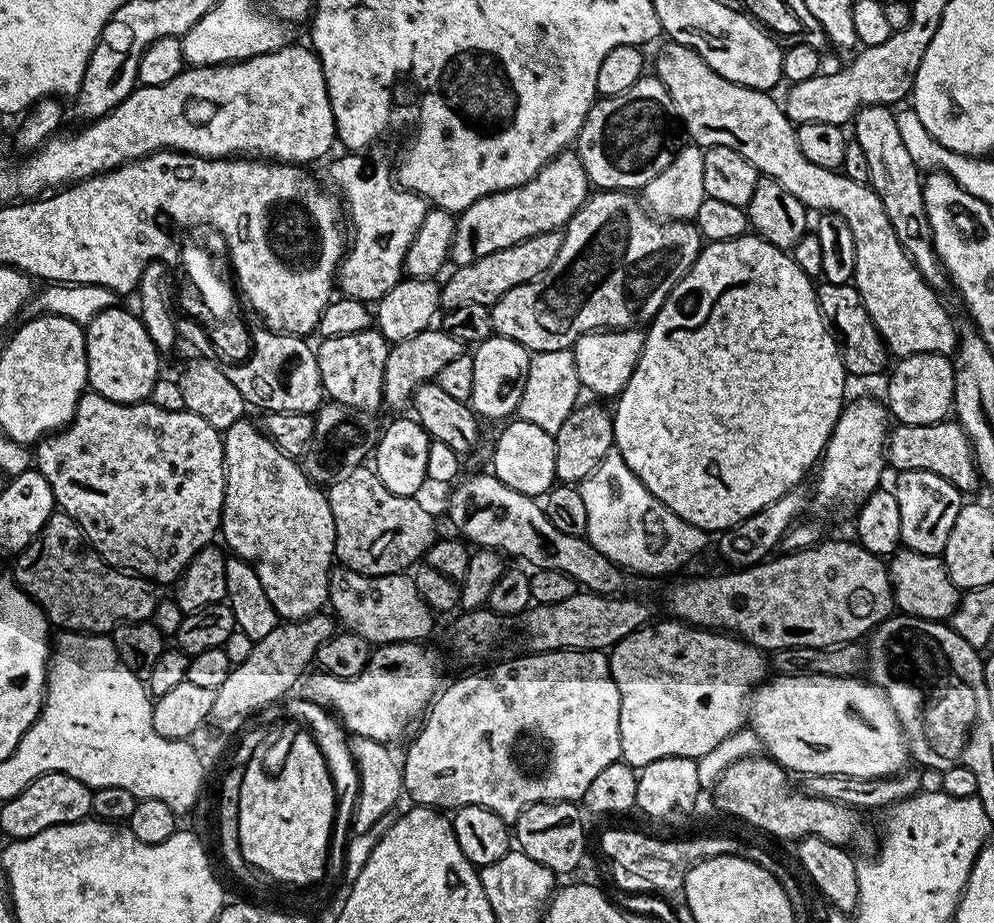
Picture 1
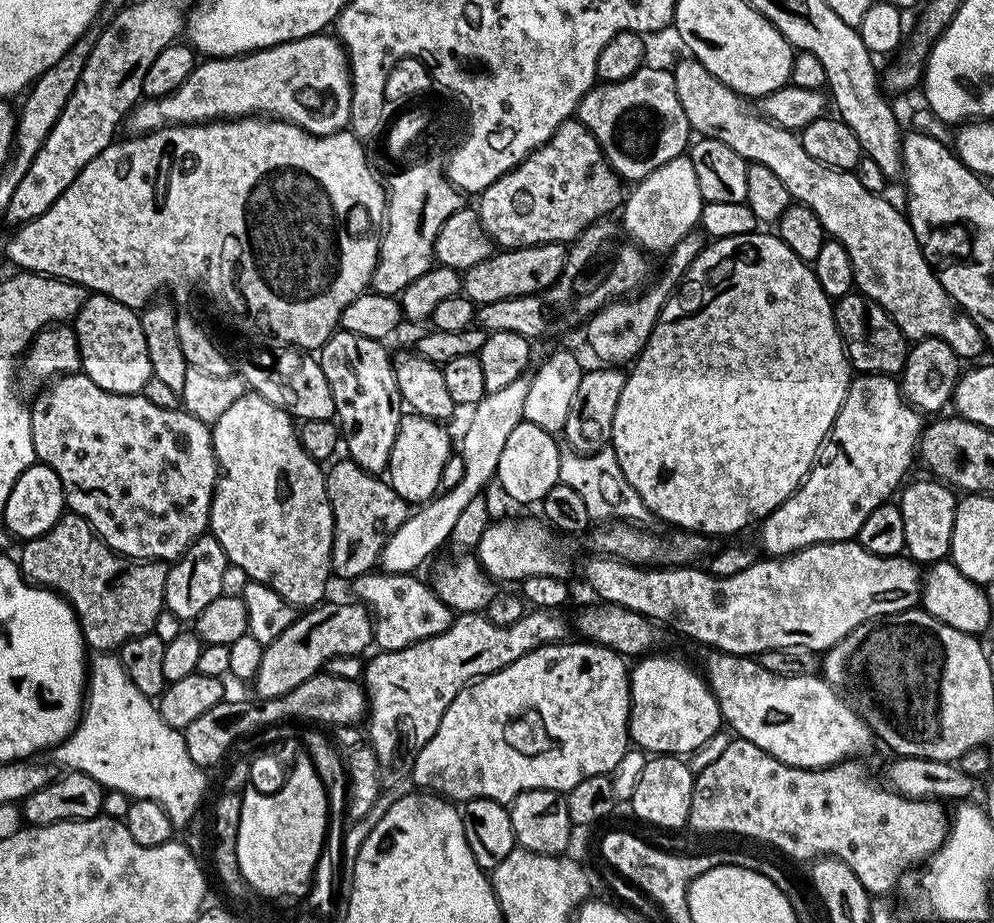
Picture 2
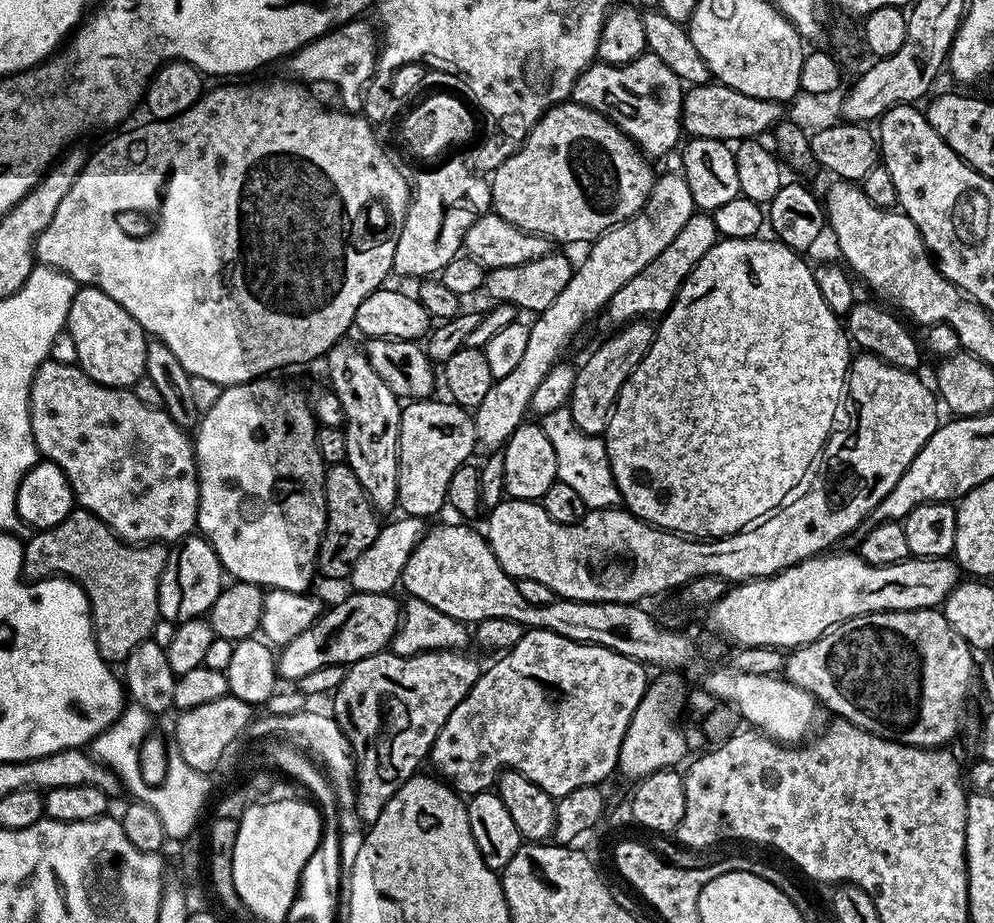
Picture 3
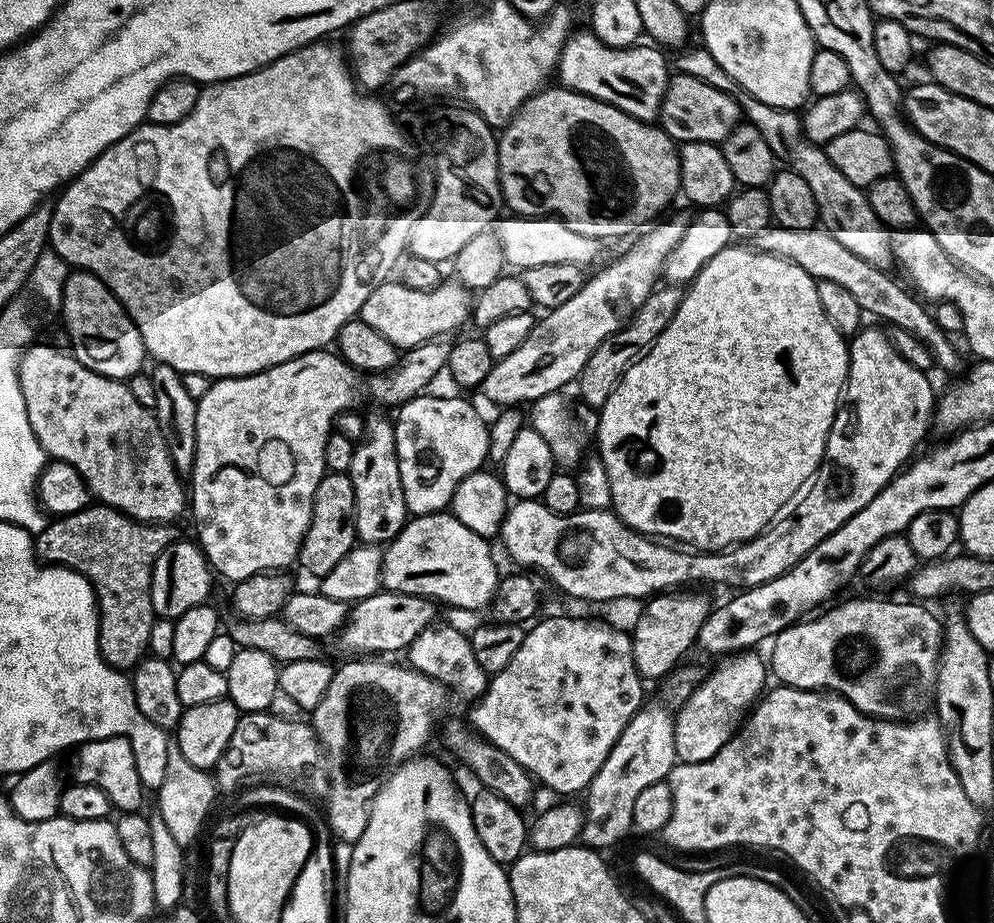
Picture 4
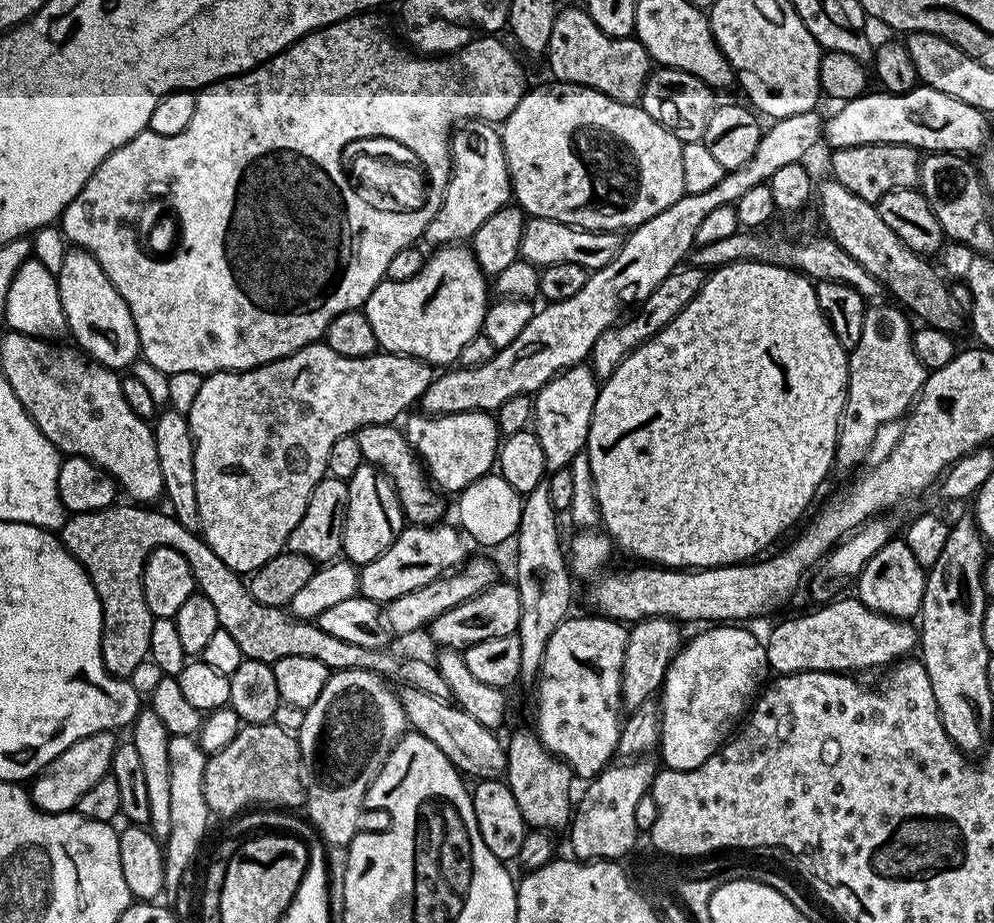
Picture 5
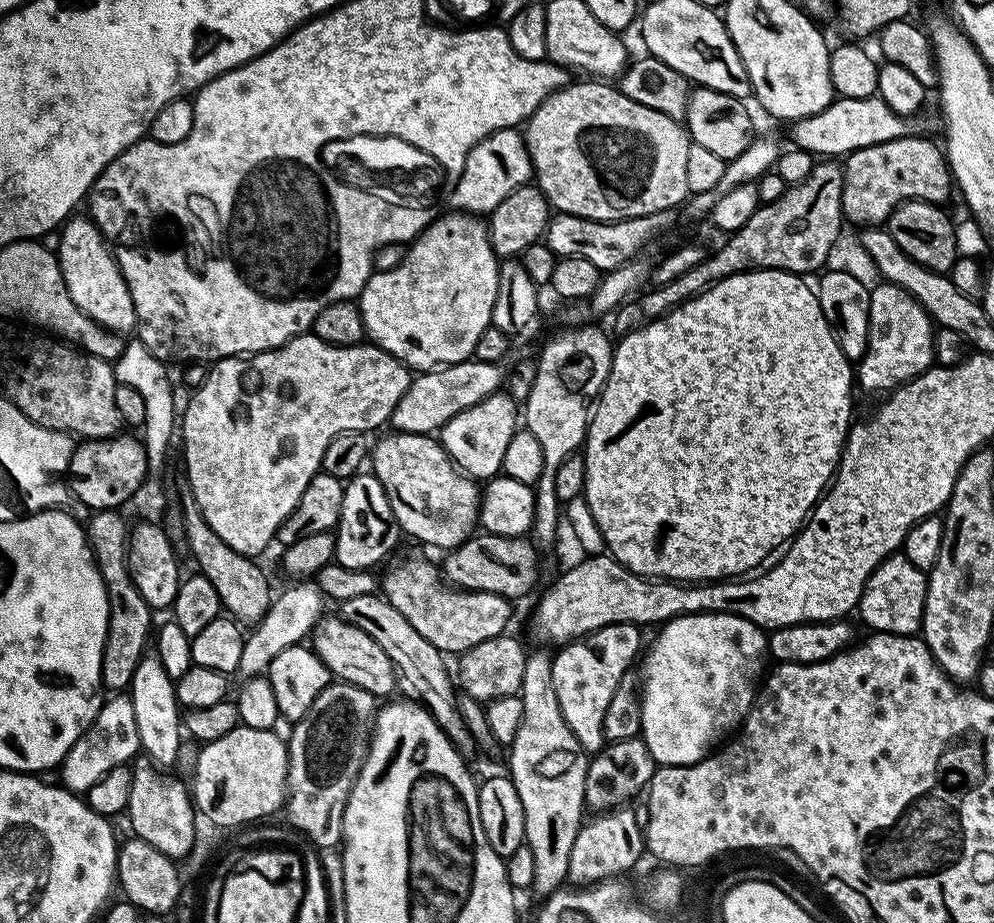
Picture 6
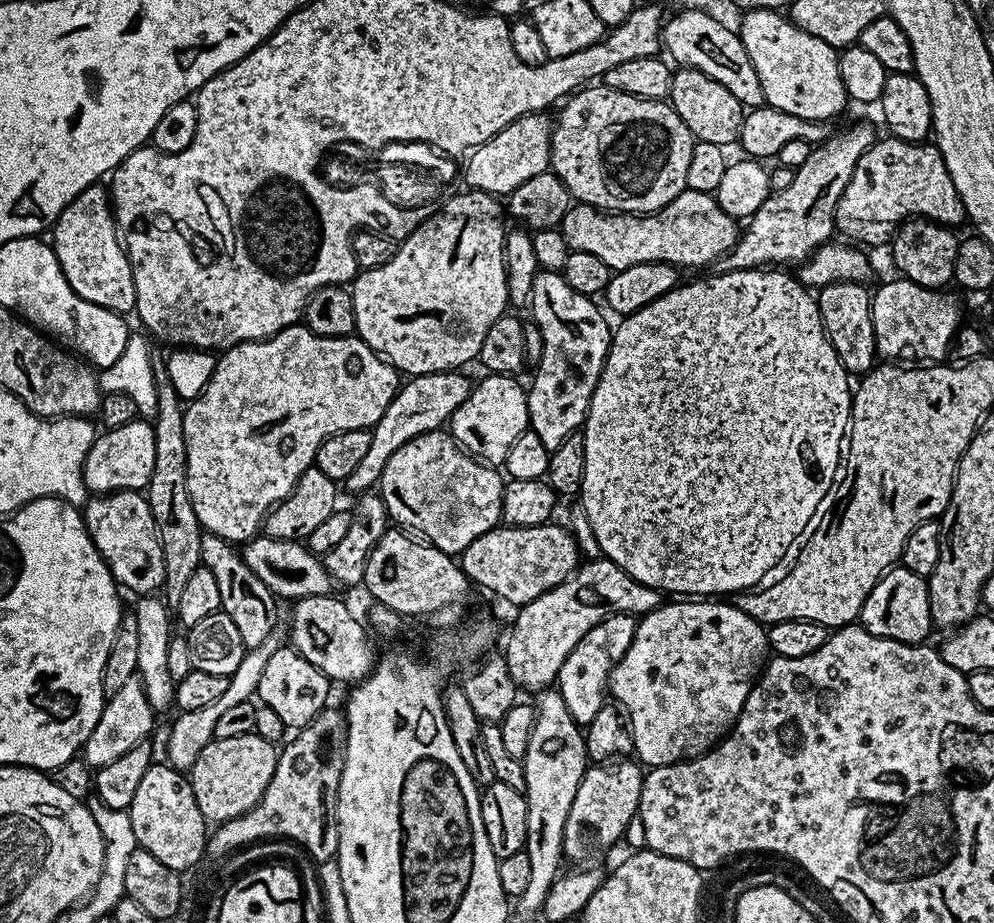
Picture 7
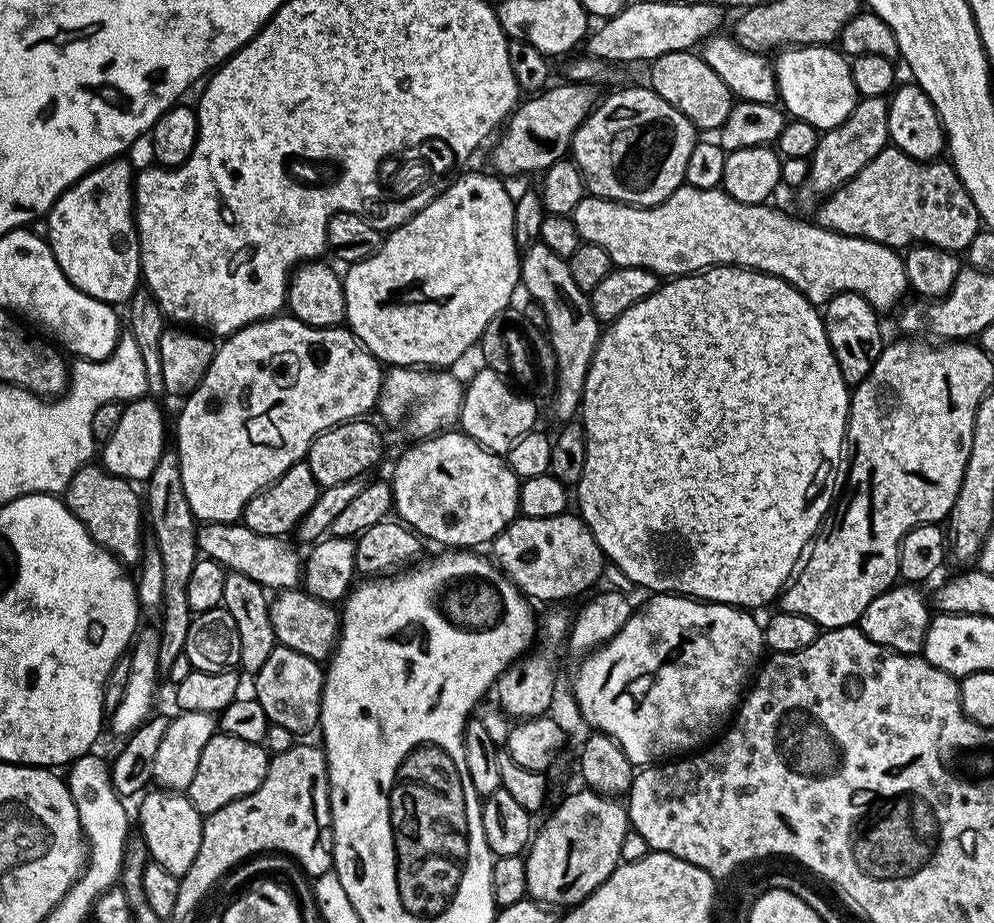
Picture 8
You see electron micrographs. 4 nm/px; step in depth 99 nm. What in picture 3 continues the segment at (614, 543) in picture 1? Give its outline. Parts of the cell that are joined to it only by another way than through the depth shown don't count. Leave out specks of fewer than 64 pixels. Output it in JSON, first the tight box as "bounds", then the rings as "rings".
{"bounds":[539,406,622,510],"rings":[[[566,406],[550,410],[550,414],[546,414],[539,421],[539,426],[546,434],[546,438],[550,438],[550,446],[554,446],[556,479],[566,482],[566,486],[571,486],[582,497],[582,502],[586,502],[589,510],[614,508],[621,503],[622,497],[614,482],[603,436],[591,436],[578,430]]]}

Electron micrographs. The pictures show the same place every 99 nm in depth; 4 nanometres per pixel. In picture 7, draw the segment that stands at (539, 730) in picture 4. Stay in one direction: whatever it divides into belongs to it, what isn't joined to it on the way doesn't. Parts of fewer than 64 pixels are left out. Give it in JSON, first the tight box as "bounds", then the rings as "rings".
{"bounds":[558,612,637,726],"rings":[[[613,612],[605,620],[600,620],[574,650],[562,662],[558,677],[558,691],[566,702],[566,710],[570,710],[573,720],[581,726],[587,726],[594,721],[598,710],[606,703],[606,689],[616,663],[626,654],[630,642],[634,642],[637,617],[627,612]]]}

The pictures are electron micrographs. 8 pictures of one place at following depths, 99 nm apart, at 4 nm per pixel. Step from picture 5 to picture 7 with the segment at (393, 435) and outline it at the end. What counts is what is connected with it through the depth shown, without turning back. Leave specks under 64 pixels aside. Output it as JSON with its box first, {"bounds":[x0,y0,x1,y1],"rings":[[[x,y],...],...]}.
{"bounds":[378,430,505,554],"rings":[[[437,430],[406,442],[390,454],[390,462],[380,475],[378,494],[397,525],[419,534],[438,550],[459,554],[474,538],[482,538],[501,523],[505,483],[495,467],[465,452],[447,431]]]}

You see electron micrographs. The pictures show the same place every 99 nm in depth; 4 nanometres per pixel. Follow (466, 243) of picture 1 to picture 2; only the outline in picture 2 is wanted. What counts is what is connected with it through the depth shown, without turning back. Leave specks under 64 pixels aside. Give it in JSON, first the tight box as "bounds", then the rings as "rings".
{"bounds":[478,119,622,249],"rings":[[[579,119],[565,120],[562,126],[549,138],[544,145],[536,148],[514,170],[502,174],[498,182],[479,193],[478,211],[480,221],[493,245],[501,249],[529,248],[535,244],[564,244],[571,242],[584,229],[595,224],[598,220],[611,217],[612,211],[619,209],[622,204],[622,181],[616,171],[608,165],[604,149],[594,138],[585,124]]]}

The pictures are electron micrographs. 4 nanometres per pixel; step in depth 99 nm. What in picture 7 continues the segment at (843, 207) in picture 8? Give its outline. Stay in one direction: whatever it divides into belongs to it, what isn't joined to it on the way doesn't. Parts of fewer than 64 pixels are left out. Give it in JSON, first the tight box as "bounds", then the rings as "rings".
{"bounds":[835,139,965,245],"rings":[[[877,139],[876,143],[870,146],[870,150],[866,150],[866,154],[858,158],[858,166],[854,166],[854,174],[846,190],[842,190],[838,198],[835,231],[839,235],[841,232],[842,235],[849,236],[849,238],[844,238],[852,242],[859,242],[861,245],[887,245],[896,235],[896,229],[909,218],[923,218],[932,220],[935,224],[949,226],[965,223],[964,203],[954,186],[954,178],[950,178],[950,170],[946,170],[946,162],[942,158],[939,147],[932,142],[887,139]]]}

